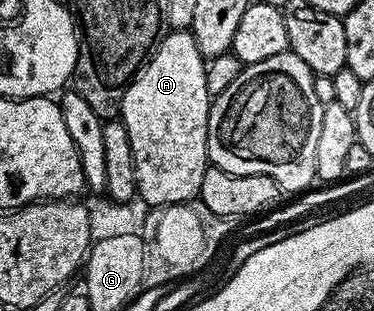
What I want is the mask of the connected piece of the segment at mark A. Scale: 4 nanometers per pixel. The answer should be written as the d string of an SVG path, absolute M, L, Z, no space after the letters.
M171 30L158 41L143 67L135 73L123 95L121 119L129 130L129 142L133 146L133 162L139 187L138 199L151 208L163 208L167 204L185 204L194 201L201 190L201 178L209 167L207 158L207 131L213 97L205 86L207 65L197 50L197 42L190 31Z

